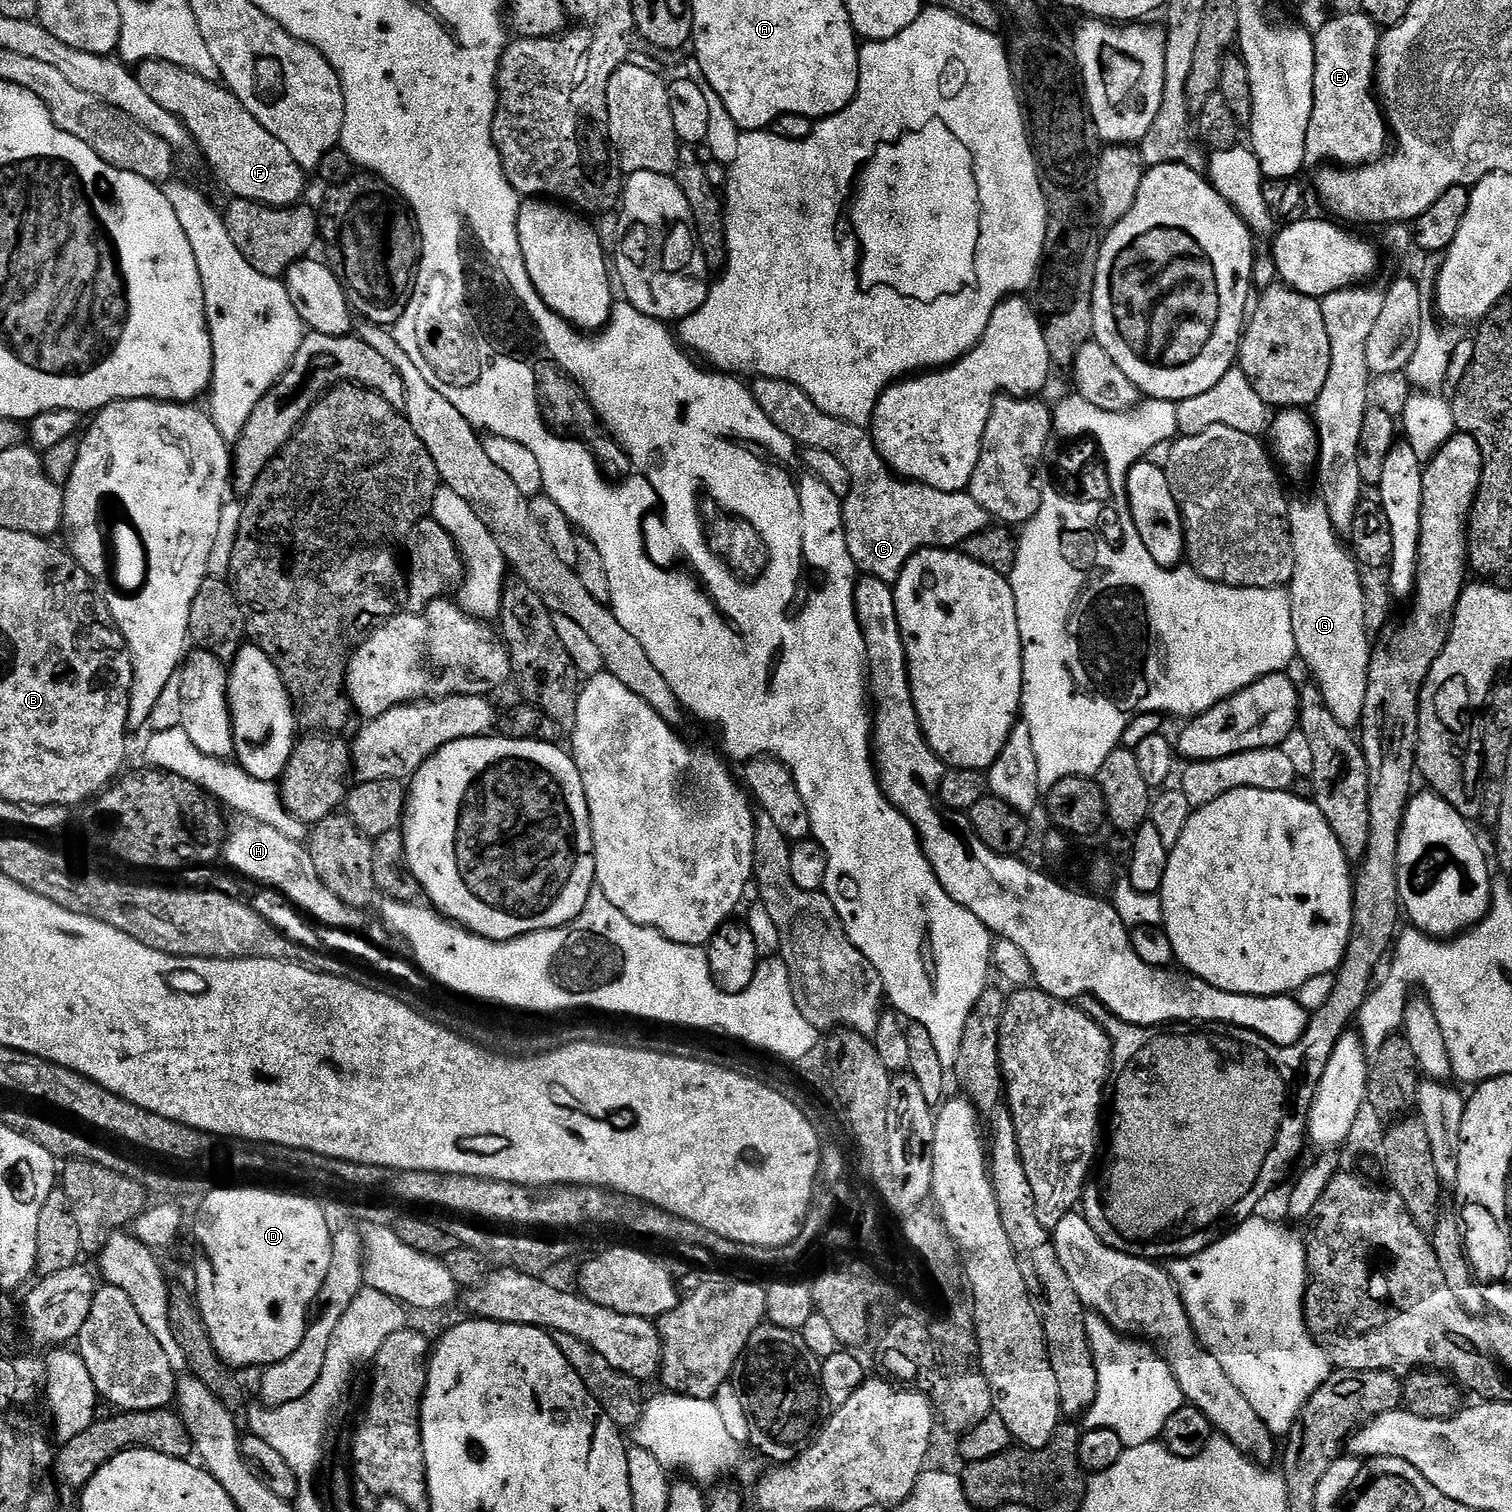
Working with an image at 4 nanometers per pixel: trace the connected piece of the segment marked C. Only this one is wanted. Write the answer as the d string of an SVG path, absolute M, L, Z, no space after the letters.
M762 376L753 379L750 387L752 397L778 430L795 440L797 445L834 454L834 458L846 466L852 479L850 494L842 500L846 545L864 576L873 576L889 586L895 585L900 571L914 553L923 548L959 549L966 538L990 527L988 512L974 502L971 491L943 492L934 490L934 486L897 478L880 457L871 435L861 425L848 424L826 414L798 386Z

